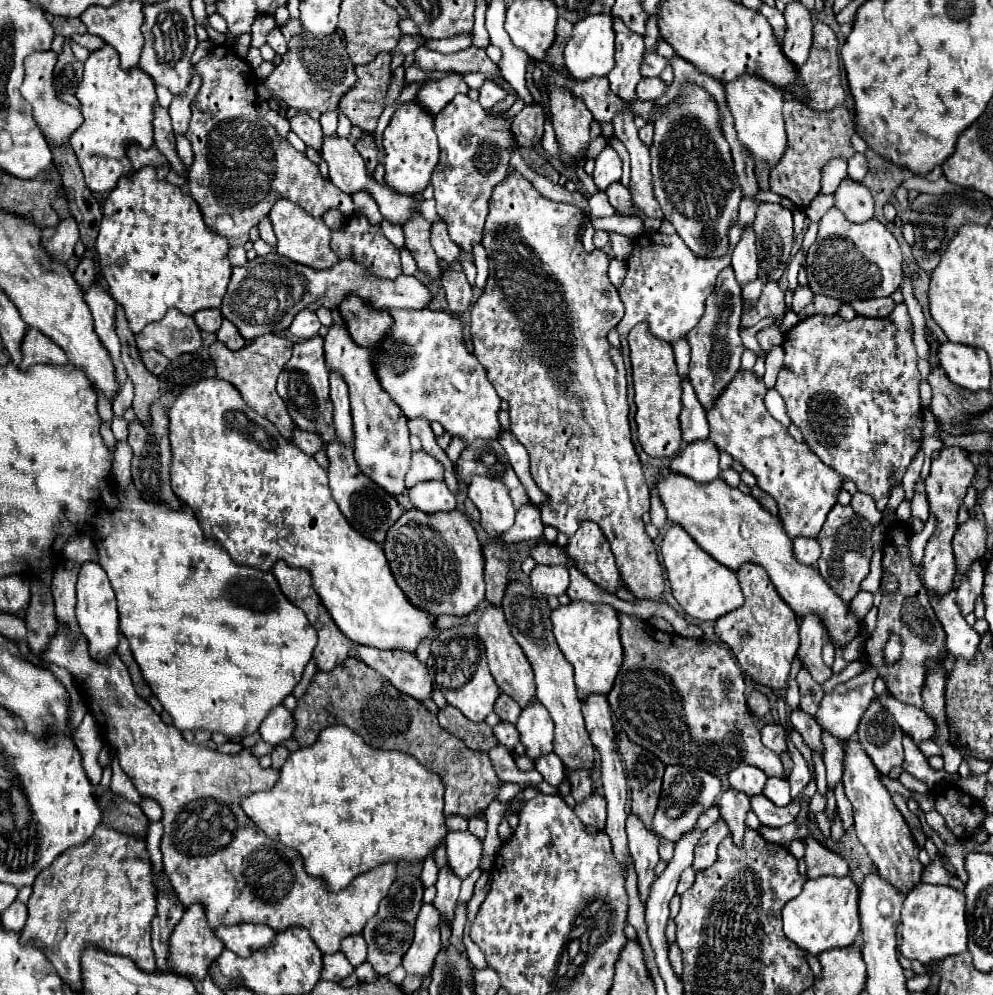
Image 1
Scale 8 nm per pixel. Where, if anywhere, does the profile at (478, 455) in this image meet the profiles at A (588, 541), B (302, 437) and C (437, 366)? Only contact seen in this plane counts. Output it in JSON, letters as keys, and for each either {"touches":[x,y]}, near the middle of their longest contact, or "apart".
{"A":"apart","B":"apart","C":{"touches":[481,440]}}

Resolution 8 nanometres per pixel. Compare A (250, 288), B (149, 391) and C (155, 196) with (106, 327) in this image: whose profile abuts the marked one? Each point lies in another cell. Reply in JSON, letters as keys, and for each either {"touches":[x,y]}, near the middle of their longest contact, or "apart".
{"A":"apart","B":{"touches":[119,342]},"C":{"touches":[111,295]}}

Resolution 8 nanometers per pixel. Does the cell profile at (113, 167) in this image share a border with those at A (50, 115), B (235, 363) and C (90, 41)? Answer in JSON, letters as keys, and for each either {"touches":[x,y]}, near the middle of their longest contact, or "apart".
{"A":{"touches":[78,126]},"B":"apart","C":{"touches":[98,49]}}

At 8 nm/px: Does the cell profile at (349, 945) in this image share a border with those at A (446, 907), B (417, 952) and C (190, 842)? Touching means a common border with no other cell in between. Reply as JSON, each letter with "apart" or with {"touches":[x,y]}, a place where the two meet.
{"A":"apart","B":"apart","C":{"touches":[345,937]}}

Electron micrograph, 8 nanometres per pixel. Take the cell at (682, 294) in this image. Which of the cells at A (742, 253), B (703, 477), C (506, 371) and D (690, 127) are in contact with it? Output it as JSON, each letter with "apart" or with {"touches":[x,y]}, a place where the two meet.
{"A":{"touches":[738,241]},"B":"apart","C":{"touches":[622,305]},"D":{"touches":[727,237]}}

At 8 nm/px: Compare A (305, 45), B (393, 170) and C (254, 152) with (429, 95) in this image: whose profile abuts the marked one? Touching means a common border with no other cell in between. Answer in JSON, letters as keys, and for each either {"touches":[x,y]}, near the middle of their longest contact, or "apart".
{"A":"apart","B":{"touches":[423,107]},"C":"apart"}

